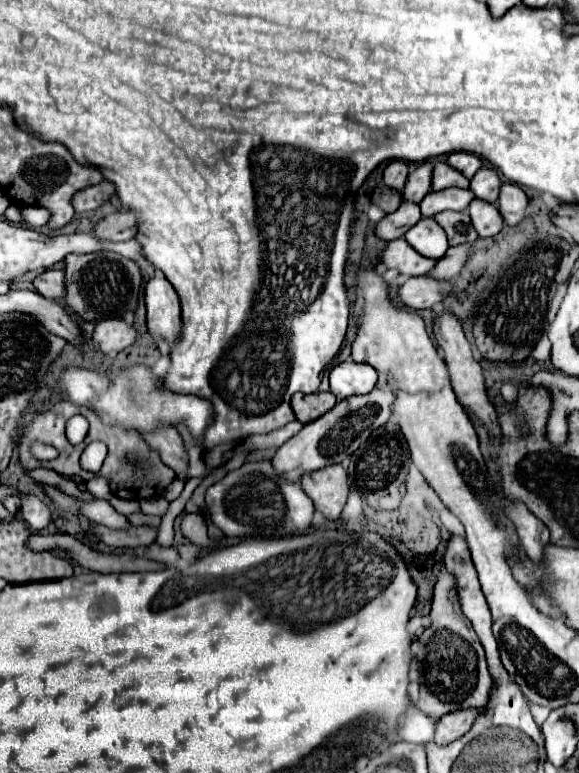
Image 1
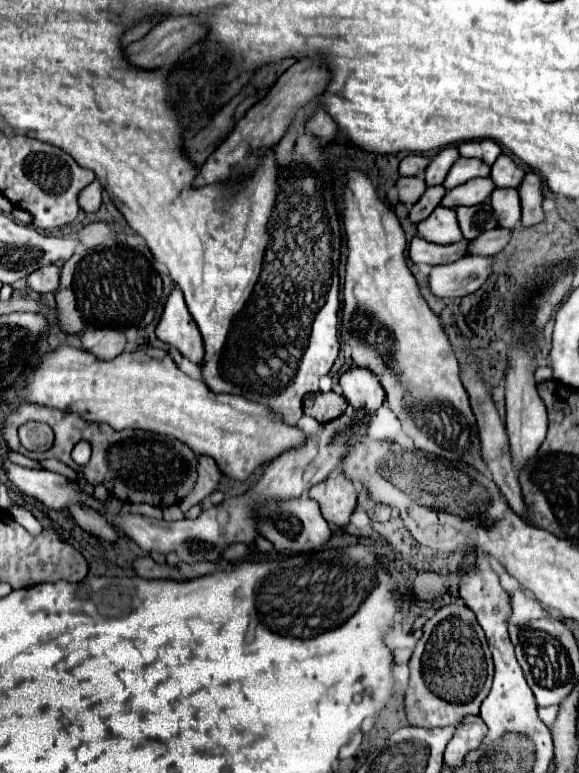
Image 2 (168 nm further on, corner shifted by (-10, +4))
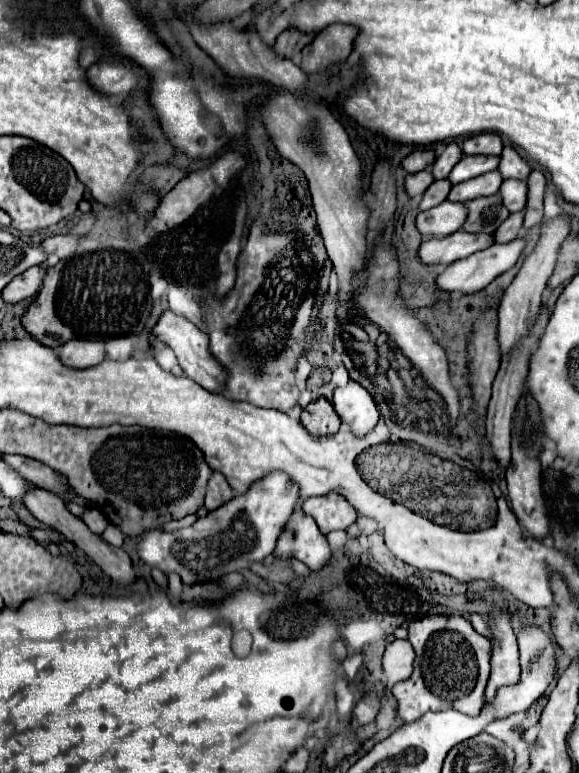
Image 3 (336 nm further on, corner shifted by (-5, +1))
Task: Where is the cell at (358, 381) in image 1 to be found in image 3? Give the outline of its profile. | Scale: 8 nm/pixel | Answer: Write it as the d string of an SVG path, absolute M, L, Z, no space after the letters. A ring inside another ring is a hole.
M352 380L344 388L334 390L332 404L342 420L352 422L352 432L358 436L370 432L380 416L370 392Z

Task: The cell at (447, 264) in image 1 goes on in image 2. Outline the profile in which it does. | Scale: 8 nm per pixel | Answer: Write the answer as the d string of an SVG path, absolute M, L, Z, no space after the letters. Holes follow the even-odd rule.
M491 229L487 233L481 233L475 241L471 241L469 245L469 253L477 253L477 255L497 255L511 239L511 229Z

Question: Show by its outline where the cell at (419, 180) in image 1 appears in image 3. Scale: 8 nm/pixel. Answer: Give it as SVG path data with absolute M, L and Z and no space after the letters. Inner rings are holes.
M456 142L448 144L446 150L436 158L436 162L434 162L432 168L430 168L434 180L444 180L444 178L448 178L450 170L456 166L456 162L458 162L460 158L462 158L462 150L460 150L460 146L458 146Z

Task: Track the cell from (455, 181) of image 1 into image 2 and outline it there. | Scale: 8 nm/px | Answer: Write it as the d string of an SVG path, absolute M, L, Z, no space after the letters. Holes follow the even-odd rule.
M459 157L457 163L447 173L447 179L445 179L443 187L449 191L449 189L453 189L457 185L463 185L465 181L469 181L473 177L487 177L489 171L491 171L491 167L489 165L483 165L483 161L479 161L479 159Z

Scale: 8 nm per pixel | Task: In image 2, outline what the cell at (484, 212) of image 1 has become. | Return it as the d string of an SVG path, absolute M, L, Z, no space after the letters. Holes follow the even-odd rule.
M495 189L491 193L491 207L493 207L501 227L513 229L519 223L521 205L519 205L517 189Z

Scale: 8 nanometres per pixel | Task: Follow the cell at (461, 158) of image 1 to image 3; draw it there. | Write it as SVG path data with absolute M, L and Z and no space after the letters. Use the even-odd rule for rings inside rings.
M482 134L472 136L462 142L464 154L484 154L484 156L500 156L502 152L502 138L498 134Z

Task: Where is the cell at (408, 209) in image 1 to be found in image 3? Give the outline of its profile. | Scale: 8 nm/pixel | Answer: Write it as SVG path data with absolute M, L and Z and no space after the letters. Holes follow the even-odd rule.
M436 180L436 182L432 182L430 188L424 192L418 210L424 212L424 210L430 210L430 208L434 208L436 204L444 202L446 196L448 196L448 192L450 192L450 188L452 188L452 184L450 184L448 180Z

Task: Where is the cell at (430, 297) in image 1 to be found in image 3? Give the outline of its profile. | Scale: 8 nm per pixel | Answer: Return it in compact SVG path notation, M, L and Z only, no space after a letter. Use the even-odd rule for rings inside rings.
M520 238L510 244L492 244L486 250L480 250L464 260L456 260L446 266L438 278L436 286L444 292L460 292L474 294L484 290L496 276L512 268L524 248Z

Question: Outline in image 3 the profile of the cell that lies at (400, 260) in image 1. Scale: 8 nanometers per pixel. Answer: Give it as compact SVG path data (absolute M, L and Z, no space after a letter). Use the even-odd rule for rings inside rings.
M454 232L446 238L432 238L424 240L418 248L418 256L424 264L452 264L462 260L478 250L492 246L492 236L474 236L468 232Z

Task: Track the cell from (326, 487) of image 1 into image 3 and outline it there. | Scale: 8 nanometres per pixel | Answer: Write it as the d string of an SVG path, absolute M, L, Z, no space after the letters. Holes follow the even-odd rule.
M338 492L306 498L302 510L316 520L322 534L328 534L332 530L346 530L358 518L354 506Z

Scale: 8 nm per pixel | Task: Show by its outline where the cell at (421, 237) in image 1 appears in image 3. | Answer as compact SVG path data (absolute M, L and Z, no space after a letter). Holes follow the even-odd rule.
M444 200L432 210L420 212L416 218L416 228L422 236L444 238L460 230L464 220L466 220L464 204L450 204L448 200Z

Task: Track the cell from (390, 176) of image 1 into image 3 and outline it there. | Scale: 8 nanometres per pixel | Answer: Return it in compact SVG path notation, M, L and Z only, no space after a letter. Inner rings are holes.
M414 150L410 156L406 156L402 160L402 168L408 172L408 174L414 174L414 172L420 172L420 170L426 170L432 162L434 162L434 150Z

